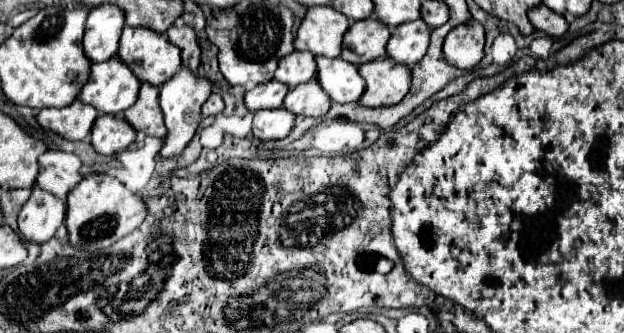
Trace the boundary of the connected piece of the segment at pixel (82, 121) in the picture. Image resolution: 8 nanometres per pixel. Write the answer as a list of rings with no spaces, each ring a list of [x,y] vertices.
[[[75,99],[71,105],[63,109],[41,109],[39,111],[39,125],[45,129],[51,129],[65,139],[81,141],[91,135],[91,127],[97,119],[99,111],[93,105],[81,103]]]

